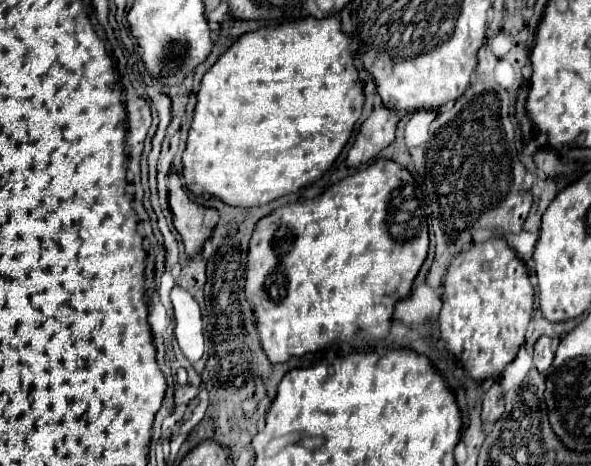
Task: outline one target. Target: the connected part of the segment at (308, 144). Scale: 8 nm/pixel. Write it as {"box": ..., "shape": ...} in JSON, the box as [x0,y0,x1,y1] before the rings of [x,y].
{"box":[183,16,365,206],"shape":[[[327,16],[327,18],[301,18],[301,20],[291,20],[291,22],[283,22],[277,26],[263,26],[255,32],[247,32],[243,34],[237,42],[233,42],[229,46],[229,50],[225,54],[219,56],[219,60],[205,72],[203,80],[201,80],[201,88],[197,94],[197,106],[195,106],[195,114],[193,114],[193,124],[189,128],[189,138],[187,138],[187,148],[183,152],[183,178],[185,178],[185,186],[193,192],[193,194],[211,194],[221,198],[223,202],[227,202],[229,206],[261,206],[267,204],[283,194],[289,192],[297,192],[299,188],[319,180],[323,176],[323,172],[337,160],[337,156],[341,154],[341,150],[345,148],[345,144],[349,142],[351,134],[353,134],[353,126],[361,116],[361,108],[365,102],[363,96],[363,82],[359,80],[359,72],[353,64],[353,54],[349,50],[351,38],[349,34],[345,34],[341,30],[341,20],[337,16]]]}

